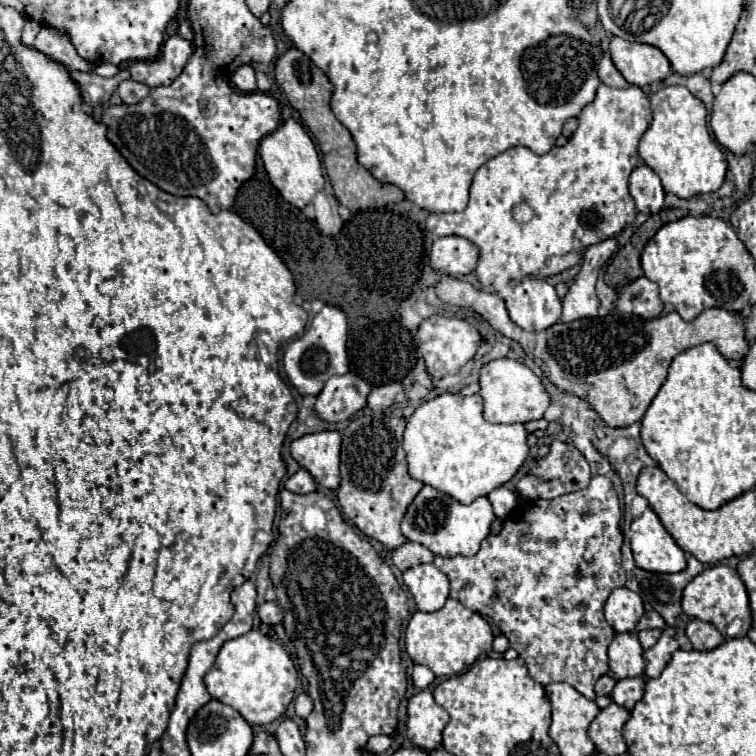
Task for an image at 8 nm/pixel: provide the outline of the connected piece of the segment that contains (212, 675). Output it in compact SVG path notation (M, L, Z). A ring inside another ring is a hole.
M259 630L225 642L217 654L215 666L205 674L205 686L211 698L237 710L249 724L269 724L281 718L293 700L297 680L297 670L285 648Z

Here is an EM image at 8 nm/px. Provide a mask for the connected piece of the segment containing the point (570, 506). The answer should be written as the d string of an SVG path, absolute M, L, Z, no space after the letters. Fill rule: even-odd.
M593 476L589 486L583 488L583 490L577 490L577 492L571 492L571 494L563 494L559 498L553 498L553 500L533 500L533 502L525 502L525 504L519 504L503 522L503 528L499 534L491 534L483 540L481 544L481 550L475 554L475 556L455 556L455 558L441 558L441 556L435 556L433 564L449 578L449 584L451 584L451 592L449 596L459 600L465 608L485 616L485 618L491 618L497 628L509 638L511 642L511 648L515 648L519 652L519 658L523 658L527 670L529 670L529 676L547 686L551 682L567 682L569 686L573 686L577 692L581 692L585 698L589 700L595 700L595 692L593 692L593 686L595 682L607 674L609 666L607 666L607 648L609 648L609 642L613 640L615 632L613 628L607 624L605 616L603 616L603 604L605 600L609 598L609 594L619 588L619 586L625 586L625 570L621 566L621 544L623 544L623 534L619 530L619 520L621 520L621 506L619 506L619 498L615 494L615 488L611 484L611 480L607 476Z

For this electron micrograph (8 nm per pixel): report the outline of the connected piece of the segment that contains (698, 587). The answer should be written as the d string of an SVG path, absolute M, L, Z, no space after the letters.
M717 564L717 566L709 566L705 568L701 574L697 574L683 590L683 598L681 598L681 608L689 618L699 618L703 622L713 624L721 634L725 634L727 626L731 624L733 618L741 618L743 620L743 636L747 634L747 630L751 628L751 614L749 614L749 596L745 590L745 584L741 582L739 574L725 566L725 564Z

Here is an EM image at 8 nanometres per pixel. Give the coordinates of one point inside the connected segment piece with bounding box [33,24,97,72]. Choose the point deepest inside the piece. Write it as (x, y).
(55, 43)

